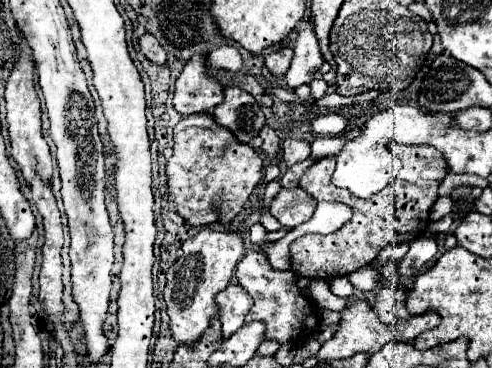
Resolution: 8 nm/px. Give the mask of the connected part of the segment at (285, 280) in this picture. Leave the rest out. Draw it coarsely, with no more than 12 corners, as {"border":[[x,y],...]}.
{"border":[[250,250],[236,280],[254,300],[246,324],[264,322],[264,340],[300,346],[316,334],[320,312]]}

